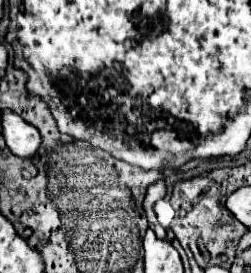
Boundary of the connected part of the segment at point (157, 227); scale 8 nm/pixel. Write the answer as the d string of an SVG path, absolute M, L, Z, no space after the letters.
M157 180L153 186L149 186L147 196L145 196L145 200L143 200L143 208L145 208L145 214L147 214L149 226L155 230L157 238L165 238L165 236L167 236L167 230L165 230L165 228L163 228L163 226L157 222L157 214L155 214L153 206L155 206L155 202L157 202L157 200L165 198L165 194L167 194L165 180Z

